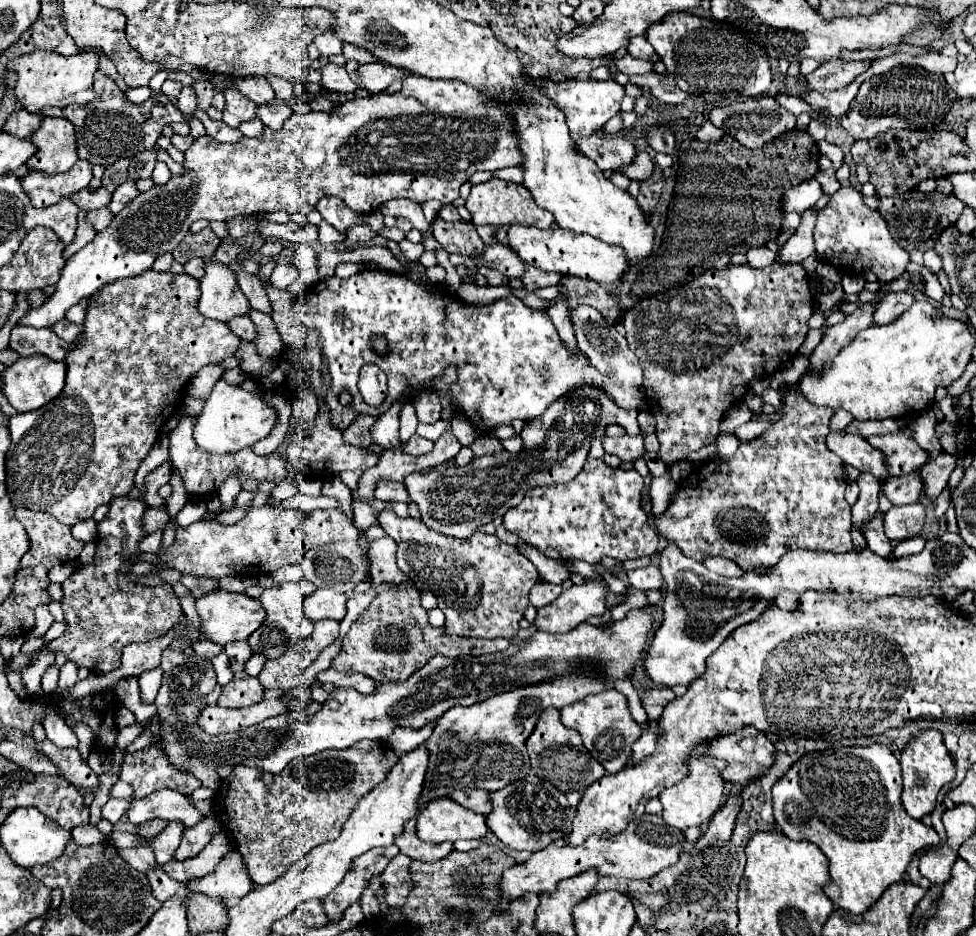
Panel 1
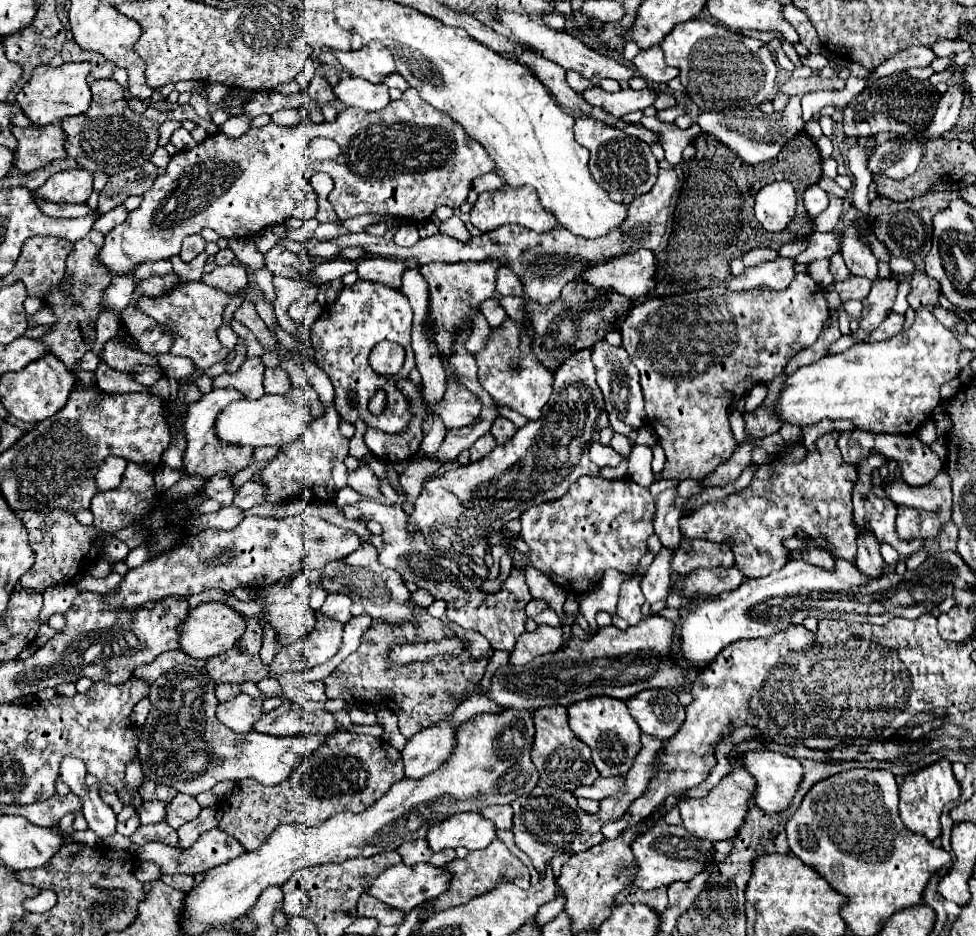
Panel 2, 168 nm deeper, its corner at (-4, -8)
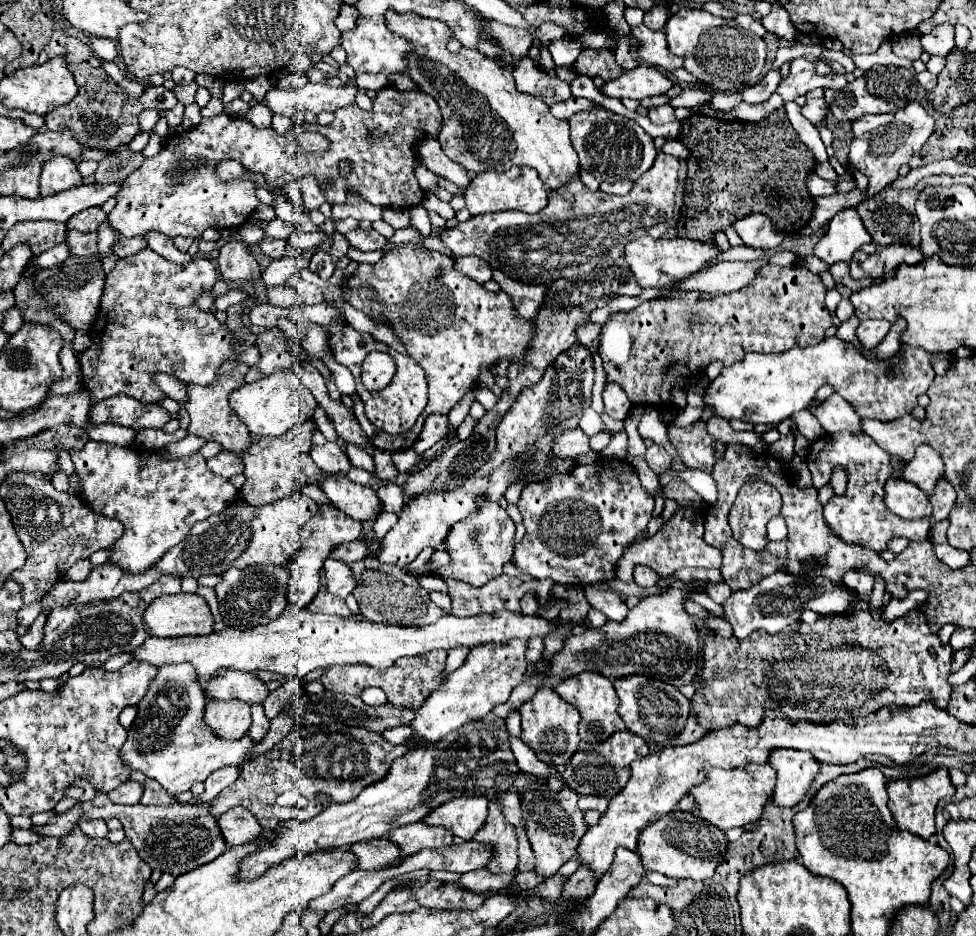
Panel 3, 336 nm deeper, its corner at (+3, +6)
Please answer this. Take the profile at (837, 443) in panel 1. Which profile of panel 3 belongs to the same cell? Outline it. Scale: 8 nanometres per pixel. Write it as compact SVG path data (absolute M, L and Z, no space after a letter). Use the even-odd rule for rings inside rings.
M945 478L937 480L935 490L929 496L929 502L933 506L933 518L935 520L943 520L943 518L949 516L953 504L955 504L955 492L953 492L953 488L949 486L949 482Z

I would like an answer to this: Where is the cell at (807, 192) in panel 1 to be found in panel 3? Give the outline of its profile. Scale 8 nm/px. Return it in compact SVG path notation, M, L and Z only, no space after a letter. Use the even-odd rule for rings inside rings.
M811 172L809 178L807 178L807 190L809 190L809 194L813 198L817 198L817 196L829 196L829 194L835 192L835 184L827 182L827 180L819 178L815 172Z

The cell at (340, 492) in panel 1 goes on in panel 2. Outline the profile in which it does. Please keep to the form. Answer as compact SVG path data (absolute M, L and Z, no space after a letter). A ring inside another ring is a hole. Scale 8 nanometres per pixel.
M334 460L334 464L332 464L332 478L334 478L336 488L344 488L344 484L346 484L346 466L344 466L344 462Z

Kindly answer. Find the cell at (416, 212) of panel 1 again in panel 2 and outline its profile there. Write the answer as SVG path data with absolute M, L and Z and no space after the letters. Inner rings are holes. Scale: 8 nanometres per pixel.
M356 216L356 218L352 218L352 220L346 220L346 222L342 222L350 232L364 232L366 230L366 226L368 224L374 224L374 222L378 222L378 220L382 220L382 216Z

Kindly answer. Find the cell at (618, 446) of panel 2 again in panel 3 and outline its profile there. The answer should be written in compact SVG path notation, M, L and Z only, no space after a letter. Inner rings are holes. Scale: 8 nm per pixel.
M601 430L599 434L595 434L595 436L591 436L591 448L593 448L593 452L601 452L609 442L611 442L611 434L609 432L605 432L605 430Z

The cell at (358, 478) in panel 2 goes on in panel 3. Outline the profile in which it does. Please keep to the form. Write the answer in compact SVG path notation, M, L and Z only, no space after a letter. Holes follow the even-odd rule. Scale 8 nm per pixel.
M327 442L325 446L313 446L311 458L327 474L347 474L351 468L349 456L335 442Z

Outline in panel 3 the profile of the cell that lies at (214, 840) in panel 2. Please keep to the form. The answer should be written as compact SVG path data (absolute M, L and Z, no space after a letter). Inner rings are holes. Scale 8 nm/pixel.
M233 808L217 818L217 826L227 842L227 846L239 846L253 842L261 834L257 818L245 808Z

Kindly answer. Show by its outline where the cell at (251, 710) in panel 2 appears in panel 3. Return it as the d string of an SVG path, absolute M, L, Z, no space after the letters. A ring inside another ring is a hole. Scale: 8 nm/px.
M207 700L205 706L205 724L213 728L219 736L241 738L251 726L249 704L243 700Z

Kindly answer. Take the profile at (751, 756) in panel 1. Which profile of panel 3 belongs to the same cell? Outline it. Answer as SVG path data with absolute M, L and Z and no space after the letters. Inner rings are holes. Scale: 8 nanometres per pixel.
M777 748L769 754L769 764L777 772L777 784L771 802L791 808L807 792L809 782L819 772L819 762L807 752L793 752L789 748Z

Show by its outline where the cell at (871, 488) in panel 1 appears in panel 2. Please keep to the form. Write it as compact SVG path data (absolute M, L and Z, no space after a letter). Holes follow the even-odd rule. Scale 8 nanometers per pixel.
M864 534L858 538L858 556L854 564L860 574L870 574L872 578L876 574L882 574L884 560L880 556L880 544L876 542L876 538L872 538L872 534Z

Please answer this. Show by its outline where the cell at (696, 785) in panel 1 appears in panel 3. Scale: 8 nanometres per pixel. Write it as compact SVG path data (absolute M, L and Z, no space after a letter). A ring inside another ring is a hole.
M747 764L745 768L709 768L709 776L695 788L689 790L689 794L697 802L697 818L717 826L719 830L731 830L731 828L747 828L749 824L755 824L755 820L761 816L761 808L771 800L775 784L775 770L769 764Z

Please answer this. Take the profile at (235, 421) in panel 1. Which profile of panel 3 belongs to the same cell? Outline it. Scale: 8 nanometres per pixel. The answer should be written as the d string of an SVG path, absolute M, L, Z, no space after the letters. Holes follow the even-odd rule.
M293 368L273 372L267 378L261 378L257 382L233 390L229 394L229 404L235 410L235 414L241 418L241 422L245 422L245 426L253 436L281 436L289 428L305 420L311 420L313 410L317 406L313 394L307 390L307 386L303 386Z

